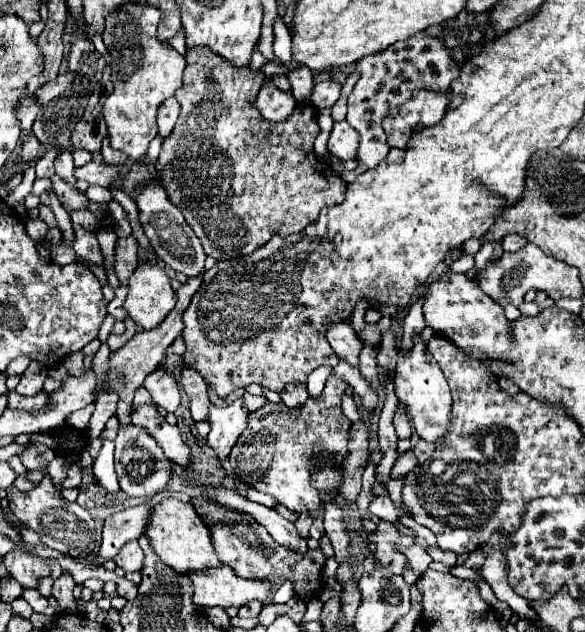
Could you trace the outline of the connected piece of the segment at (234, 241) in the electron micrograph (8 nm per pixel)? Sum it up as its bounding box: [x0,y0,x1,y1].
[155,48,347,260]

